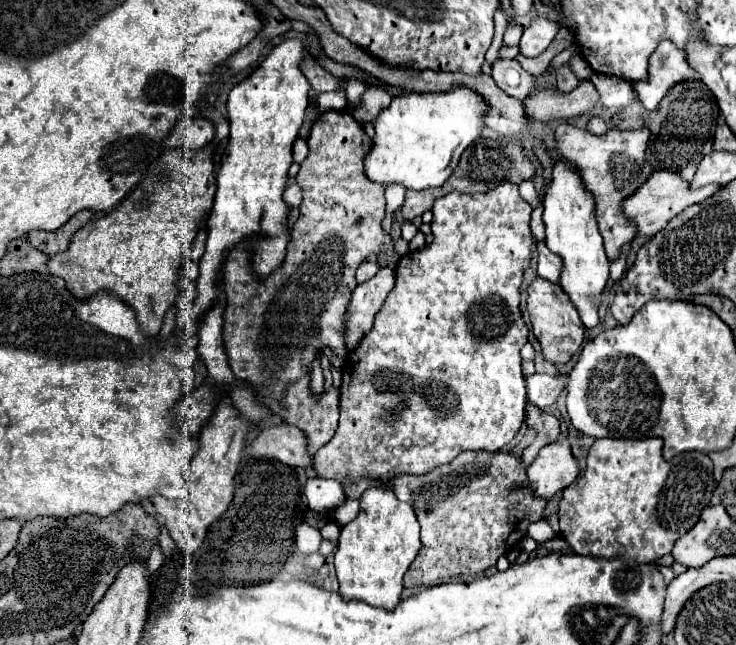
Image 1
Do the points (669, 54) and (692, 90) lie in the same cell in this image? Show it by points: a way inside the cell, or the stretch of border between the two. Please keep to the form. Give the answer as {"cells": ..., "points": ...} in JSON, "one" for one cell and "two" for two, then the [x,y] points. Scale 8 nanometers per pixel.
{"cells":"two","points":[[637,101],[641,101],[644,108],[647,108],[649,111],[654,111],[660,105],[668,90],[671,90],[676,84],[691,79],[699,80]]}

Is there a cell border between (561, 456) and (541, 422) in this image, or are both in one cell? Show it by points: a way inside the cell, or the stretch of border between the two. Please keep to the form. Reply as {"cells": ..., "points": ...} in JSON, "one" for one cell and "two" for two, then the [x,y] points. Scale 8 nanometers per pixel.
{"cells":"two","points":[[527,465],[530,465],[533,462],[533,459],[536,459],[537,453],[540,451],[540,448],[543,448],[548,444],[557,442],[562,437]]}

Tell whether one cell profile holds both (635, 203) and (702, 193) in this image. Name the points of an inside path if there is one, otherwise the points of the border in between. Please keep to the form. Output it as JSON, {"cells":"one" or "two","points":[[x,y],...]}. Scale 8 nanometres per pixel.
{"cells":"one","points":[[637,204]]}

